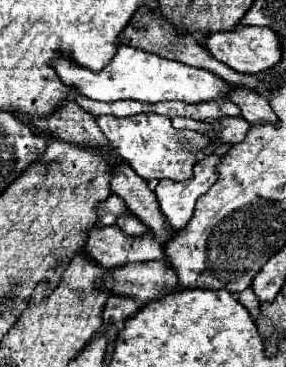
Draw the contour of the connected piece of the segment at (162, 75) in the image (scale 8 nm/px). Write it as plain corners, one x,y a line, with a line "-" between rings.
125,44
117,46
113,60
99,72
87,70
79,66
69,56
61,56
51,62
61,82
75,92
101,102
115,102
115,100
141,100
141,102
163,102
163,100
185,100
185,102
207,102
221,96
227,96
233,86
229,86
219,76
211,74
209,70
185,66
175,60
161,58
157,54
149,54

